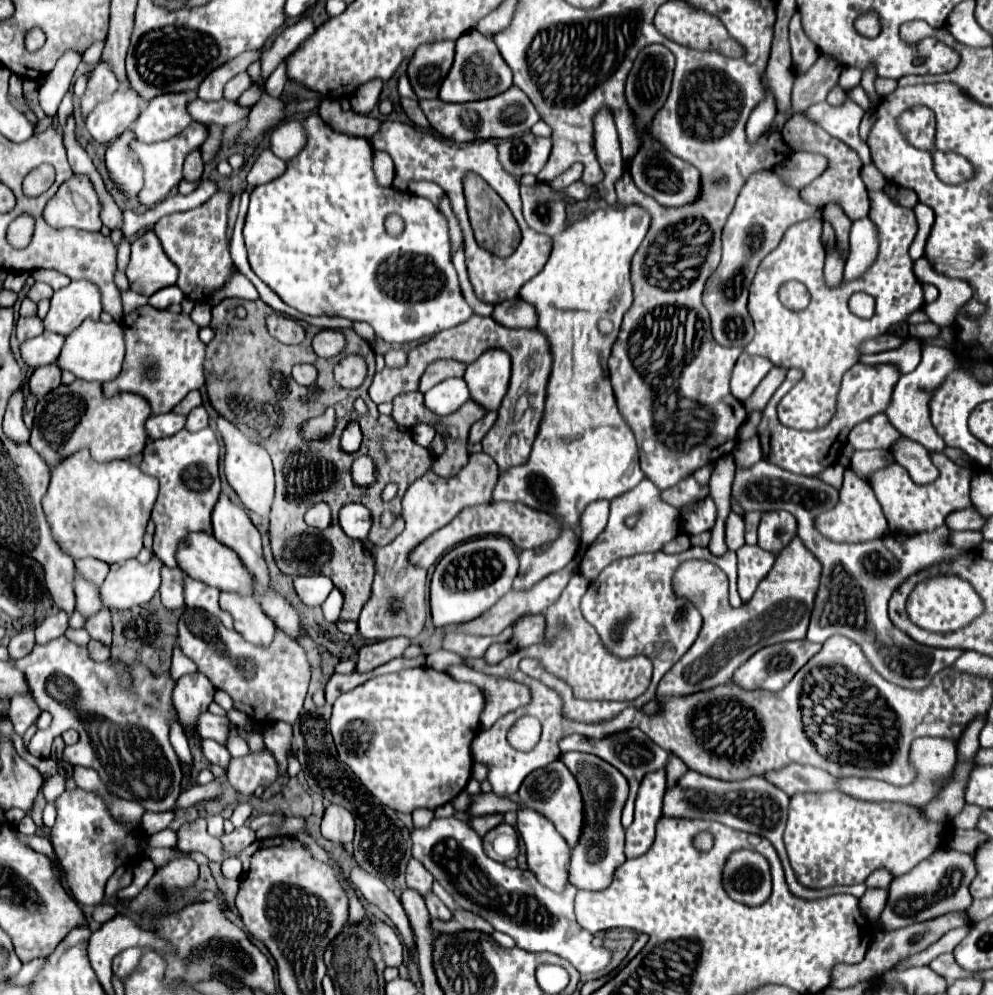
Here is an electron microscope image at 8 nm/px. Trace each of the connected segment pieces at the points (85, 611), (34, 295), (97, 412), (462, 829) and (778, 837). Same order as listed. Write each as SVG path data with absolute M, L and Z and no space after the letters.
M76 574L76 610L88 618L94 616L102 608L100 596L98 596L98 586L86 582L82 576Z
M36 282L32 288L30 288L30 292L28 292L28 298L32 298L34 302L40 302L42 298L46 298L46 296L52 296L52 288L48 286L48 284L44 284L44 282Z
M76 380L70 386L58 386L36 404L36 418L32 426L32 448L44 458L48 466L56 466L64 456L72 456L80 448L88 448L98 462L126 460L136 456L146 446L144 422L150 416L150 404L130 392L106 398L98 382Z
M434 818L428 828L412 832L412 856L440 882L440 886L468 912L482 916L494 930L516 940L518 948L528 952L552 952L576 966L580 974L598 972L608 966L612 952L592 946L592 934L574 918L576 888L570 884L564 892L552 892L542 886L530 870L510 870L488 858L482 850L482 838L468 822L452 818Z
M686 772L684 778L680 778L680 782L666 792L666 816L676 816L676 818L708 818L708 820L716 820L722 822L734 830L744 830L750 834L758 834L764 836L772 842L772 846L776 848L780 862L784 866L786 872L786 884L790 888L790 892L798 898L804 900L816 900L816 898L826 898L832 894L852 894L856 898L860 898L866 892L864 884L856 884L856 886L834 886L834 888L824 888L824 890L812 890L812 888L804 888L788 862L786 856L786 848L782 842L782 834L786 828L786 818L788 818L788 796L772 786L770 782L762 780L760 776L752 776L746 780L736 780L736 782L726 782L726 780L716 780L710 776L704 776L700 772Z

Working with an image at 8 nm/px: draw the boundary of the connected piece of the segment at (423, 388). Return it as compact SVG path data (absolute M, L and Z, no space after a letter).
M434 360L432 364L428 364L422 382L420 382L420 392L428 392L432 386L436 386L438 382L446 380L446 378L462 378L466 370L464 362L456 362L456 360Z

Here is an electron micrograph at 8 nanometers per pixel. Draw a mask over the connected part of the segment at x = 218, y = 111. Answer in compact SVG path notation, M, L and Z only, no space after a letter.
M196 98L188 104L188 112L196 122L202 124L220 124L220 126L232 126L244 120L250 114L252 106L240 106L232 100L218 100L218 102L204 102Z

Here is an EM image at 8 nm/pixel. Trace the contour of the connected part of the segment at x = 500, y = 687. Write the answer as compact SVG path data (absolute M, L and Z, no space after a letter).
M462 665L451 666L446 672L457 681L476 684L484 692L486 706L484 706L484 712L480 714L480 728L482 730L490 728L500 716L508 714L510 710L530 702L528 688L514 682L514 680L486 676L482 672Z

